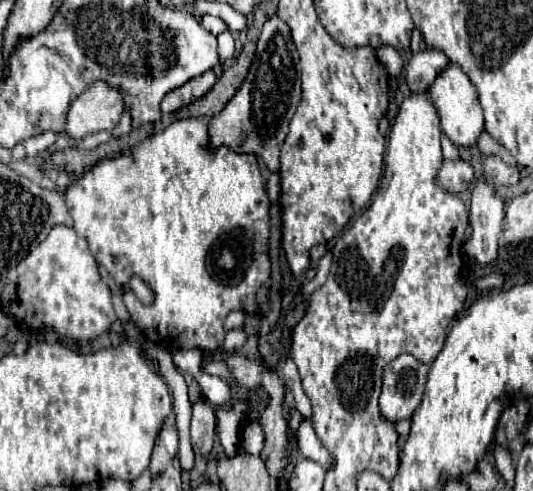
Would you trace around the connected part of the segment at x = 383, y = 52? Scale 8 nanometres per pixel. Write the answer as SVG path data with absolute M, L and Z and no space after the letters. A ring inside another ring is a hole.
M379 46L377 48L377 58L381 60L381 64L385 66L385 70L389 72L389 76L399 76L403 70L403 58L399 56L397 50L393 50L391 46Z

